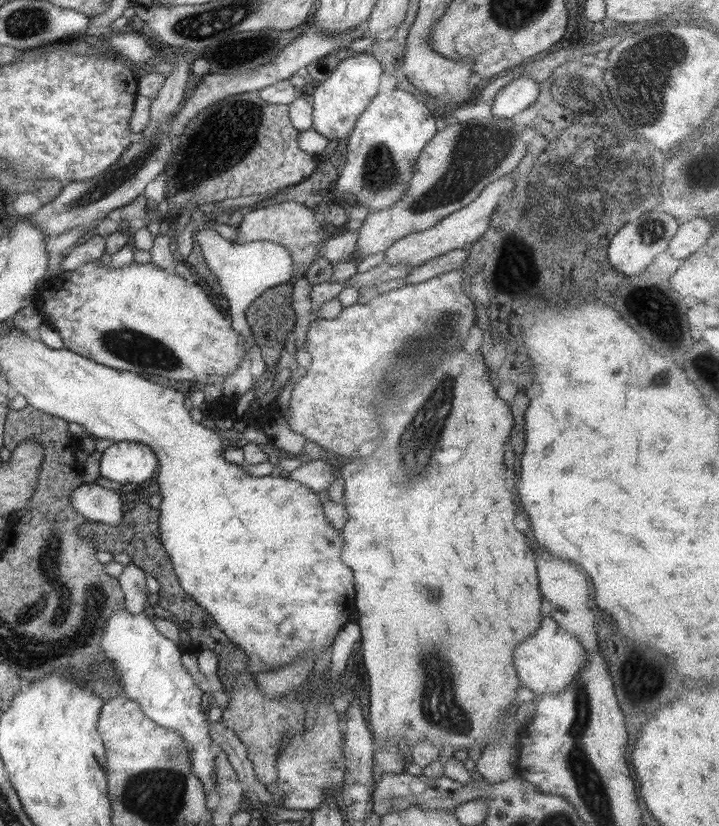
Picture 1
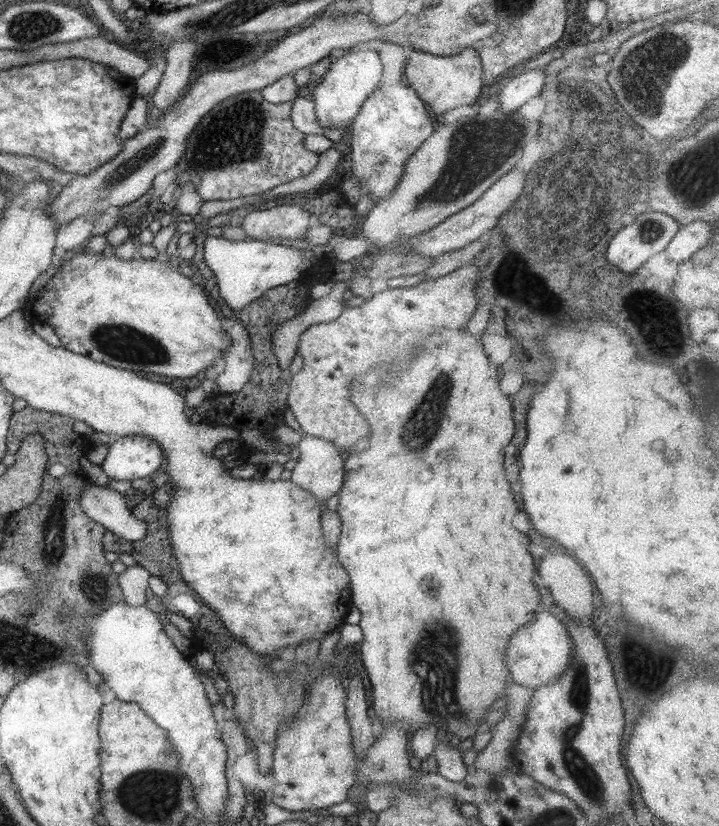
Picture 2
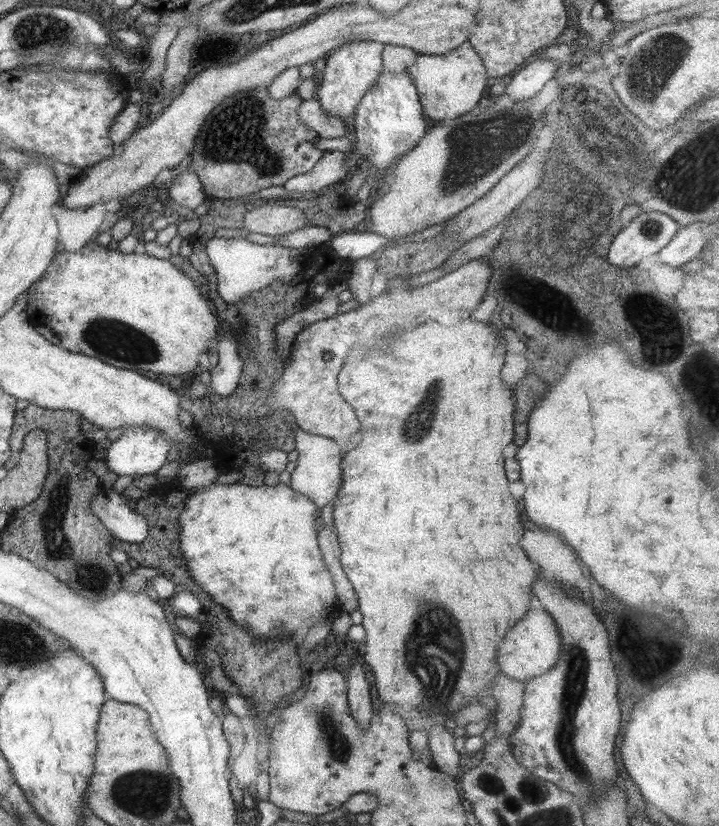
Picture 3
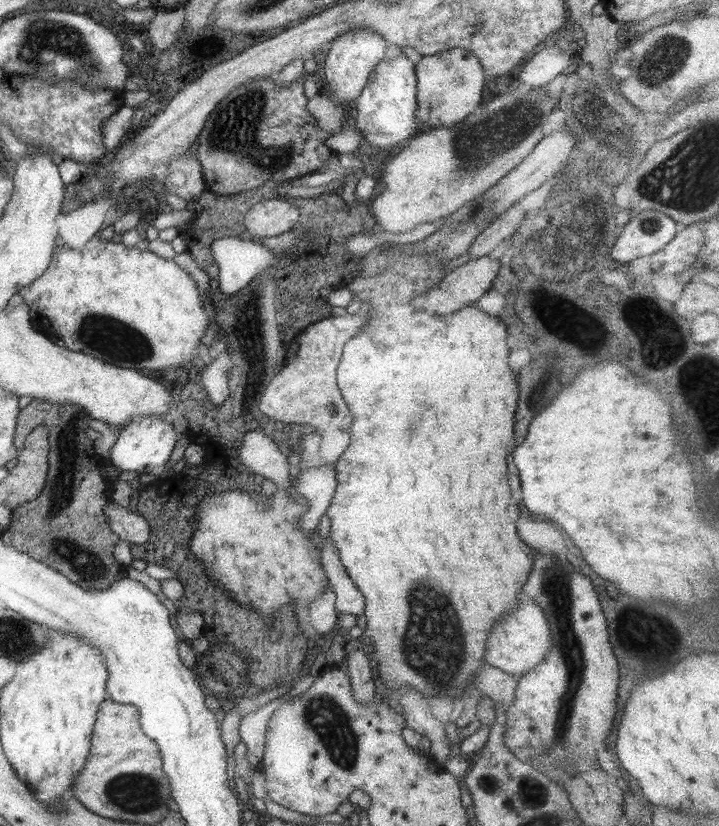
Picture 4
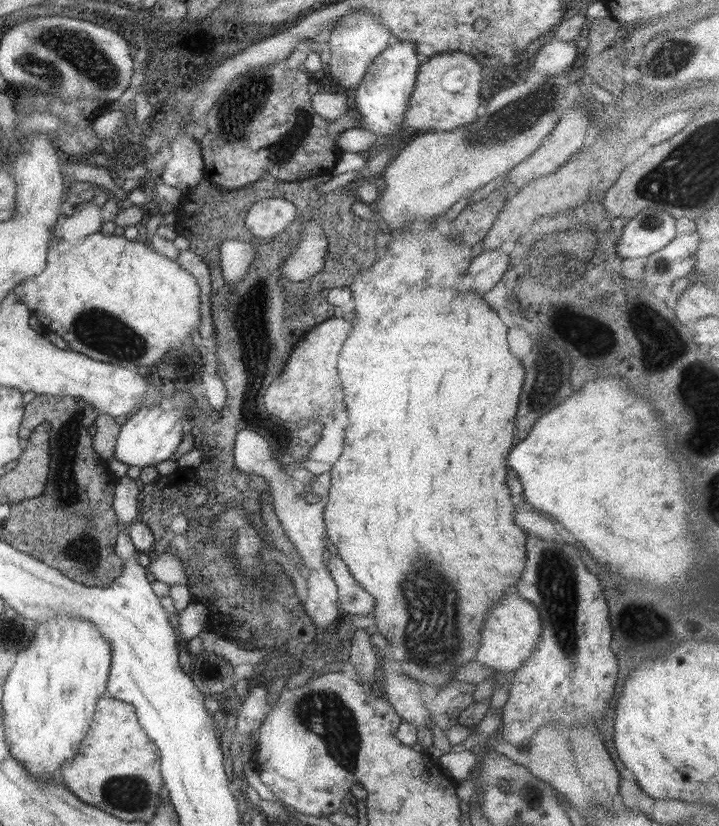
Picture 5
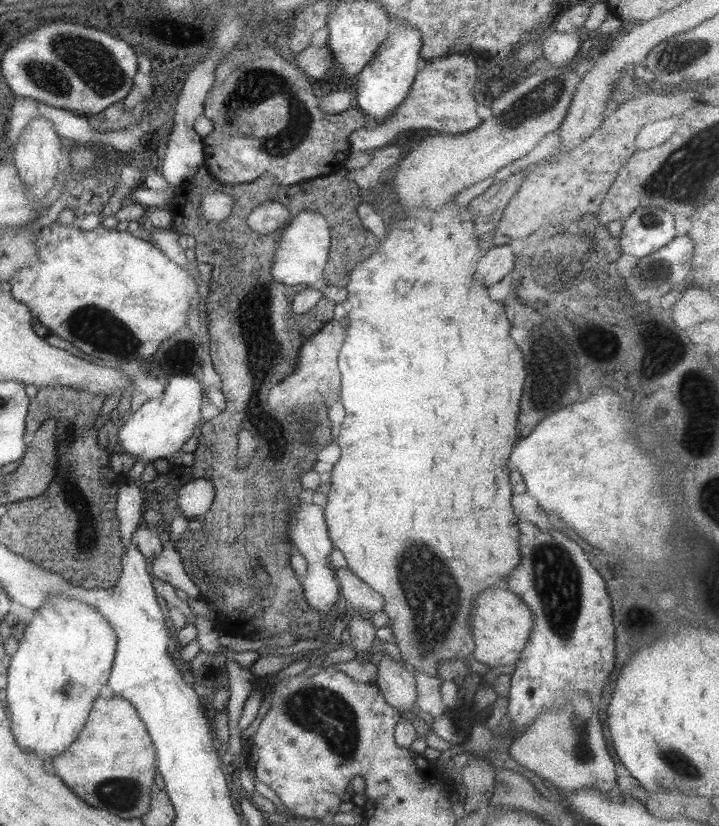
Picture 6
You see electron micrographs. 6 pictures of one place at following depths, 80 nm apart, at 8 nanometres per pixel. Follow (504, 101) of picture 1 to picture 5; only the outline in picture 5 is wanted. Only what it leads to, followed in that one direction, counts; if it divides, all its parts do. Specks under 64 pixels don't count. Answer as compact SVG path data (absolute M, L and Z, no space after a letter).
M555 38L548 44L541 46L533 64L530 66L530 74L540 74L541 76L554 76L559 72L570 72L571 64L575 56L579 53L572 41L559 41Z

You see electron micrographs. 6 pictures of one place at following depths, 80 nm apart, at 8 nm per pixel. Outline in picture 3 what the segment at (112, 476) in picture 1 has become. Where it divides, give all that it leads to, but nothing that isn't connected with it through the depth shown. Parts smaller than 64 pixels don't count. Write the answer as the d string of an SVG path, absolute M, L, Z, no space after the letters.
M129 428L106 448L104 463L117 476L155 474L169 460L172 443L152 428Z

